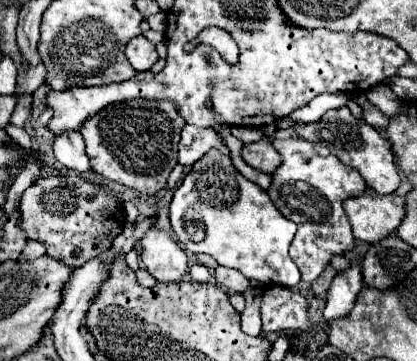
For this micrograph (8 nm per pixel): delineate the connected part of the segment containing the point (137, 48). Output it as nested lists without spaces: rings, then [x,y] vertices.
[[[137,35],[127,43],[125,55],[129,59],[129,63],[133,67],[137,67],[137,71],[147,71],[151,69],[151,65],[159,59],[155,45],[151,41],[147,41],[145,35]]]

